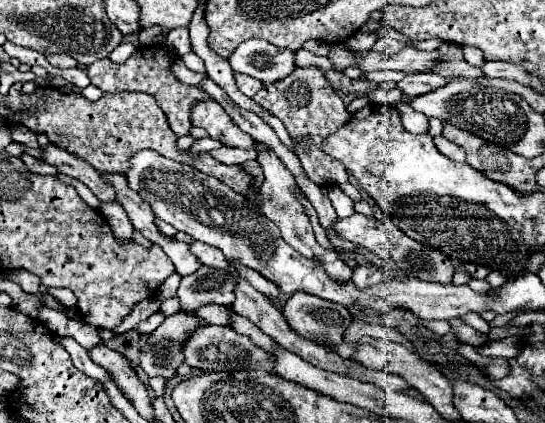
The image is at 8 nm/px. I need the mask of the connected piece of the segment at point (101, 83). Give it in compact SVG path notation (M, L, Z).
M145 46L139 48L127 62L115 64L109 58L99 60L87 68L87 74L91 78L91 84L95 84L101 92L113 94L113 92L147 92L151 94L161 110L165 112L171 130L177 136L187 136L191 132L191 122L189 122L189 110L197 100L207 100L209 96L201 92L197 86L185 86L181 84L173 74L171 74L171 64L173 64L173 54L161 46Z

